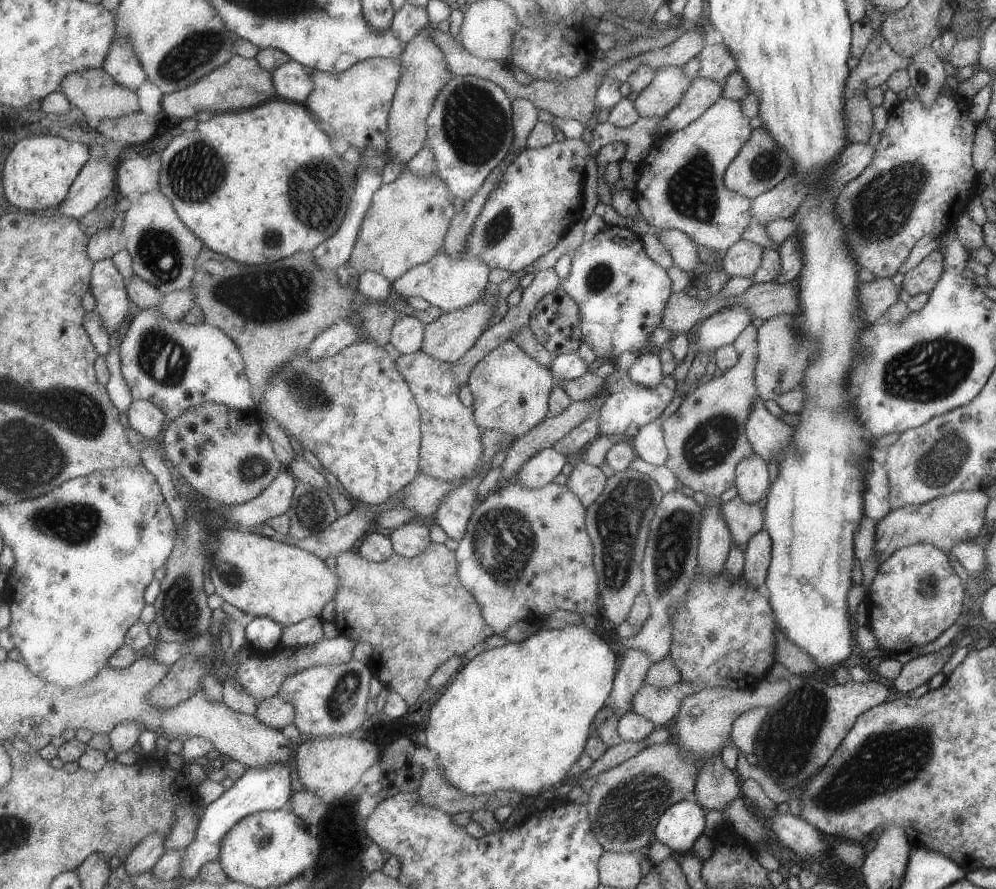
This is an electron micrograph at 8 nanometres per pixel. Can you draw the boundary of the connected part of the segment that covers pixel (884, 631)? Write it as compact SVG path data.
M916 543L899 548L887 560L879 563L875 578L868 588L865 602L867 604L867 627L877 640L878 649L893 654L912 652L914 648L924 646L937 639L954 624L963 604L963 584L949 566L948 553L933 544Z

